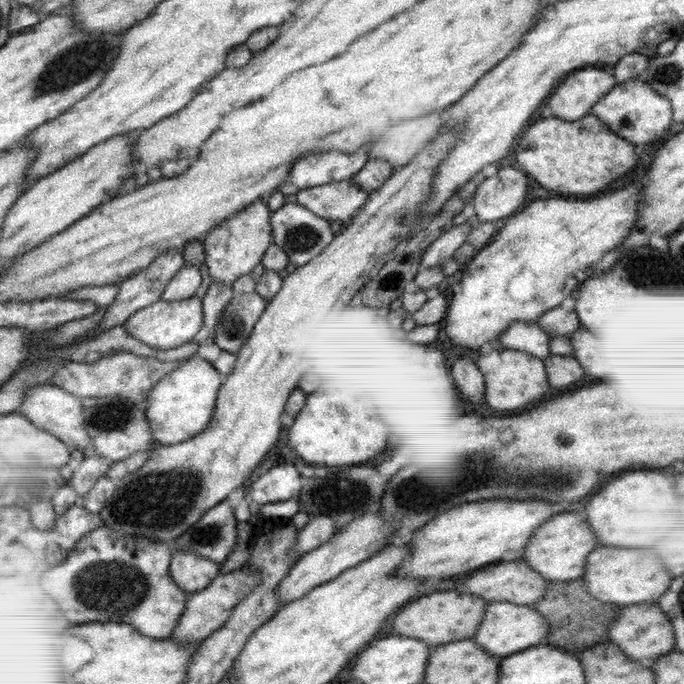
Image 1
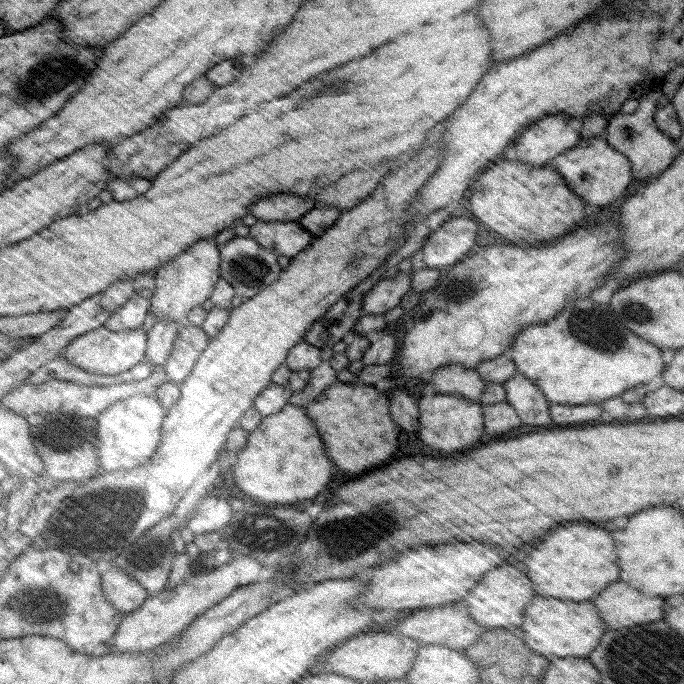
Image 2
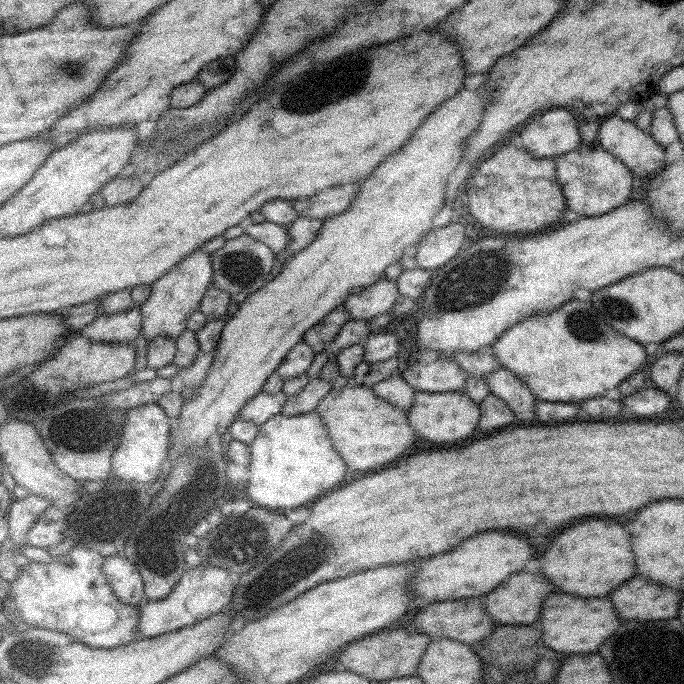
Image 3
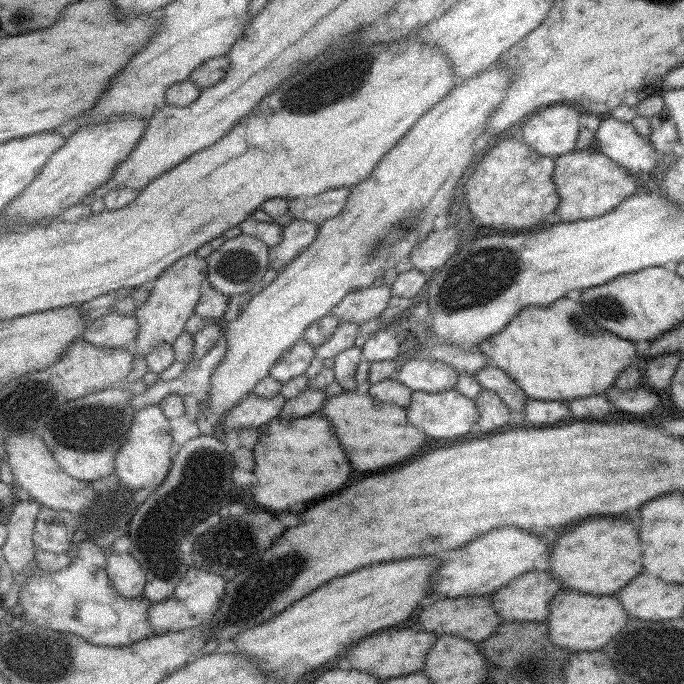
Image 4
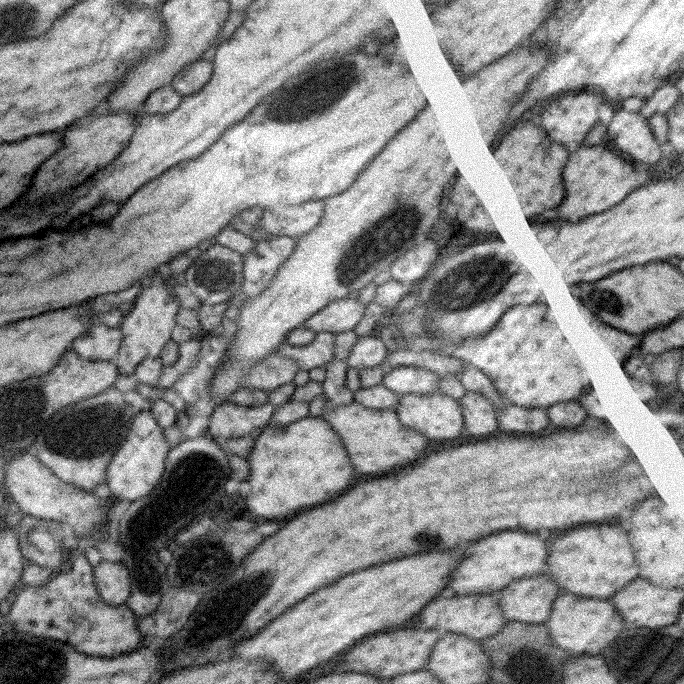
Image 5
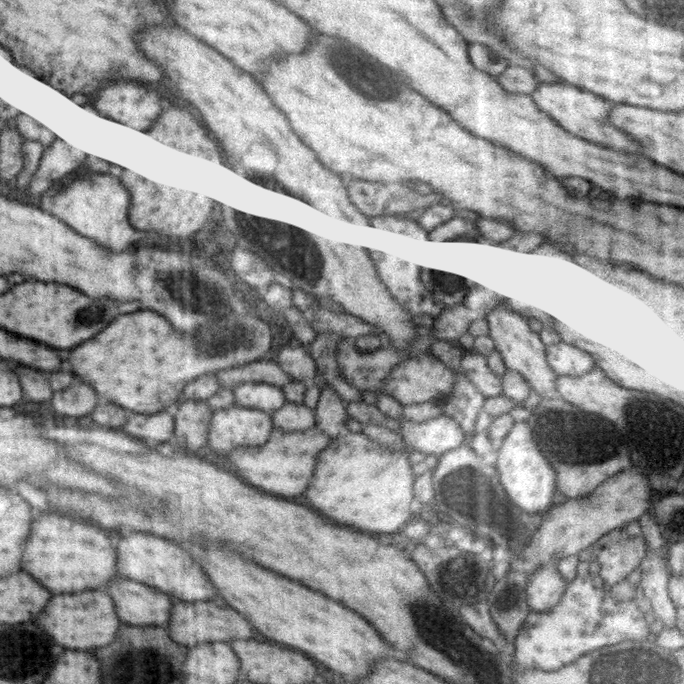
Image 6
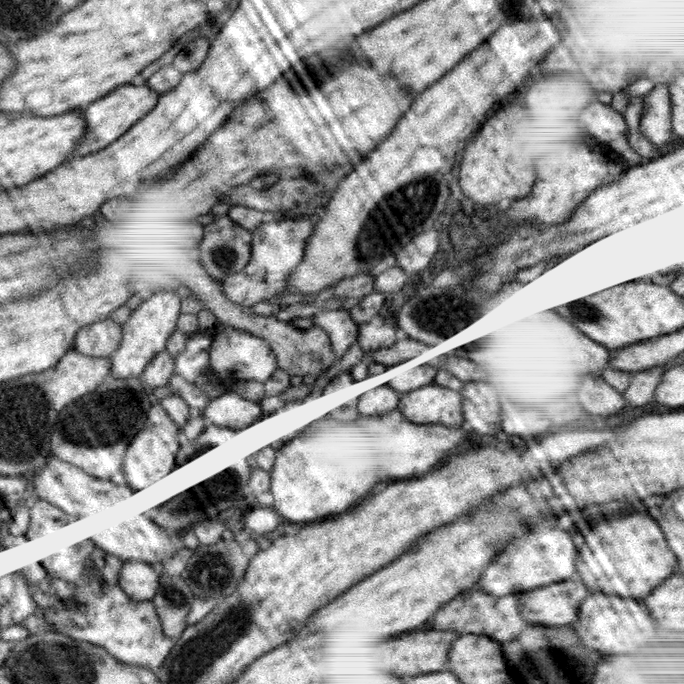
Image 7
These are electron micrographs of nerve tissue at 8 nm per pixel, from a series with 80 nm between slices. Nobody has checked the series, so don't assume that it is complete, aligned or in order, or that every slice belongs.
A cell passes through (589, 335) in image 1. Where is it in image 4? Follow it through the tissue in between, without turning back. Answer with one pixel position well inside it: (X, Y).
(491, 379)

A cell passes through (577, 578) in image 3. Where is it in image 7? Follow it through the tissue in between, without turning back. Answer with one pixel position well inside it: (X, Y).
(626, 556)

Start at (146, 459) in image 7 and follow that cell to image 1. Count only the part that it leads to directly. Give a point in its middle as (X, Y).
(181, 405)

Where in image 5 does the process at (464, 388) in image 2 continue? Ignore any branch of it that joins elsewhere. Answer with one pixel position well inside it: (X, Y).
(402, 380)

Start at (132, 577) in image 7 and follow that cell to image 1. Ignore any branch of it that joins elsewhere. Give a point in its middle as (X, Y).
(192, 571)

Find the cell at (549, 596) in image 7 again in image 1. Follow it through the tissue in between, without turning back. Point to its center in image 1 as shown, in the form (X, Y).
(558, 549)

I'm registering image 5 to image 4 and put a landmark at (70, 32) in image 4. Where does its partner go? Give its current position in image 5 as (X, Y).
(59, 38)

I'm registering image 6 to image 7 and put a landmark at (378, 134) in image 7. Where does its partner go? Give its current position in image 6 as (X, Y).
(306, 131)

